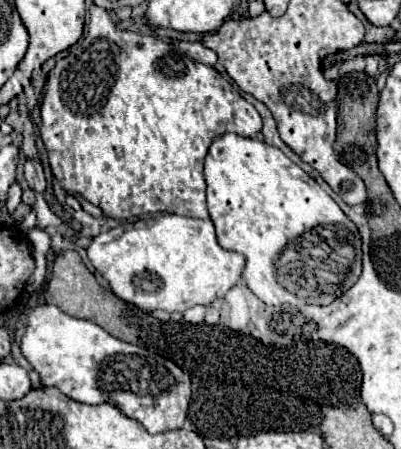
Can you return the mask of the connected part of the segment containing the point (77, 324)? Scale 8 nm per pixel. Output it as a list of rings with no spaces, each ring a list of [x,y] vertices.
[[[55,305],[27,309],[27,331],[21,339],[21,353],[41,375],[45,387],[57,387],[67,397],[97,405],[111,403],[127,417],[137,419],[151,433],[183,427],[191,401],[189,377],[169,359],[125,343],[91,321],[63,313]]]

